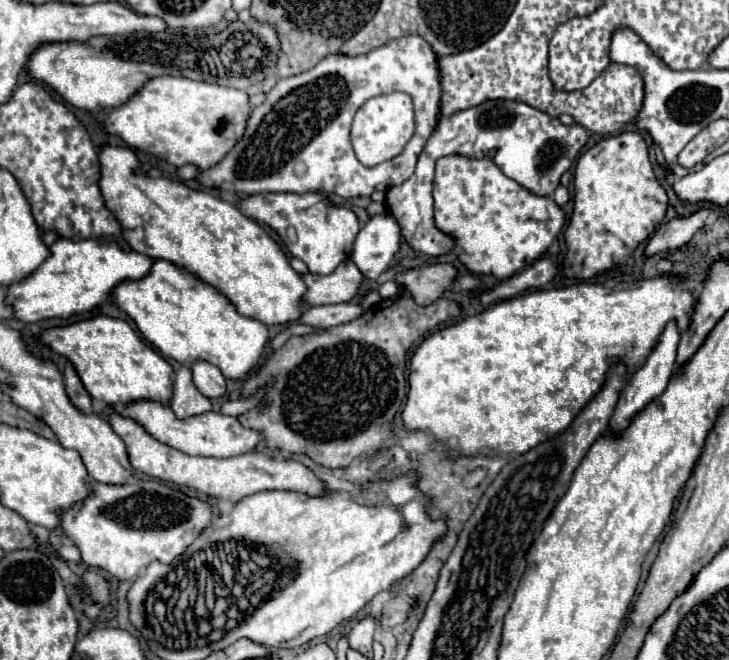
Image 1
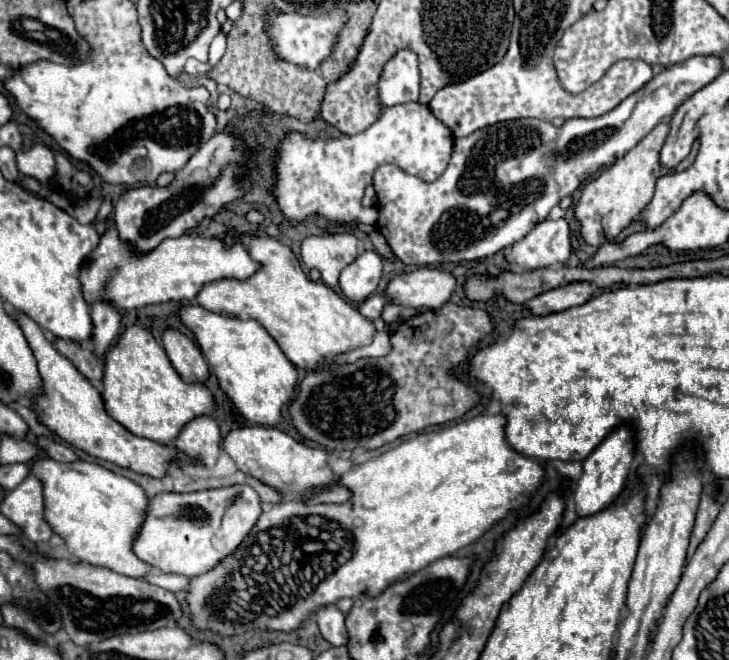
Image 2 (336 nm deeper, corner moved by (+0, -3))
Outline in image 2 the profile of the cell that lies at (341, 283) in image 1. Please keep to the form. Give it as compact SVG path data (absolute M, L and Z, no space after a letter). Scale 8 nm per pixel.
M418 268L390 280L384 294L392 298L392 304L438 310L442 308L456 288L456 278L450 272L434 268Z

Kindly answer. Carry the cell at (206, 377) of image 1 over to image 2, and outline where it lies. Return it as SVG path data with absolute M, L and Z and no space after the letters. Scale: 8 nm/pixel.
M164 330L162 334L164 350L174 366L174 370L182 376L184 382L206 382L210 370L200 352L200 348L178 330Z

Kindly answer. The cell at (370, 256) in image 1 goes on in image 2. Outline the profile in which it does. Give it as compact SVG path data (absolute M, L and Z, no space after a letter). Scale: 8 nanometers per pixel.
M366 250L340 274L340 290L352 302L364 302L382 278L382 256Z

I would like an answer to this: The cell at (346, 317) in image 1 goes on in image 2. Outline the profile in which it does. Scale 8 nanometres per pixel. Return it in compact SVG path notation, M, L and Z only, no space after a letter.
M372 294L368 300L364 300L364 302L358 306L358 310L360 310L366 318L370 318L370 320L378 320L380 314L382 314L382 310L384 310L384 306L386 306L388 302L390 302L390 300L388 300L386 294Z

